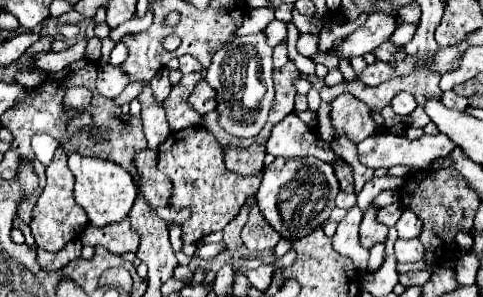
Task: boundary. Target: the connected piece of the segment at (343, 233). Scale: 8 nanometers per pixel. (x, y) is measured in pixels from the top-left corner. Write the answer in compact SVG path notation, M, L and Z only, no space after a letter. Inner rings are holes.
M357 205L351 211L347 211L345 219L337 227L337 233L333 235L333 249L345 257L351 257L355 267L363 273L367 267L367 261L369 261L369 251L363 249L359 243L361 219L363 219L363 211Z

